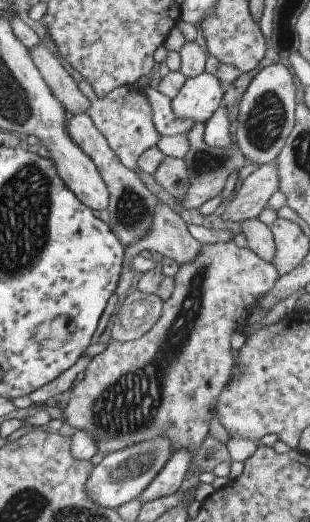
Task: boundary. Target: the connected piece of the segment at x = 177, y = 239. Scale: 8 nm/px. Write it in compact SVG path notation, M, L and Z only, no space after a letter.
M157 202L152 212L152 218L150 219L150 228L146 231L146 234L141 236L136 242L127 244L124 247L123 262L121 264L121 272L118 278L118 282L113 293L119 297L123 295L130 287L132 277L134 277L135 270L132 268L132 259L143 250L155 251L163 257L174 260L177 265L183 265L188 261L193 261L196 258L197 252L200 250L201 244L196 242L189 234L186 228L185 222L181 220L181 216L171 210L171 206L163 204L163 202Z

